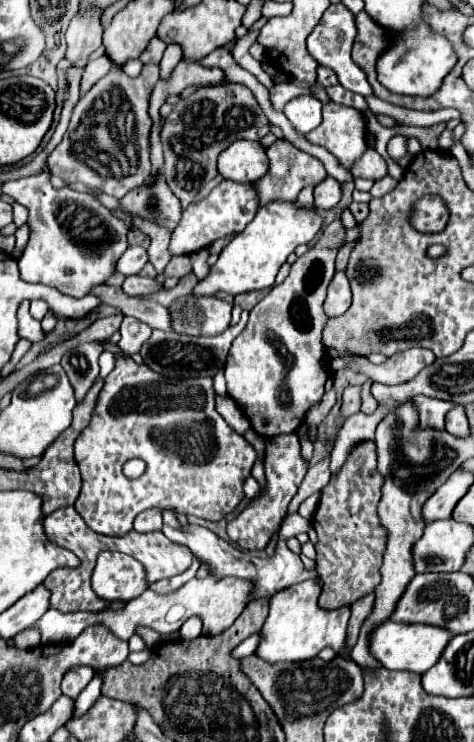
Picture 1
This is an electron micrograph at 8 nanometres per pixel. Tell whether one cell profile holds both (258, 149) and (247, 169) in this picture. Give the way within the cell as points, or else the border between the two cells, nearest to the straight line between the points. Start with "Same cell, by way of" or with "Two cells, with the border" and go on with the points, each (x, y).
Same cell, by way of (253, 160)

